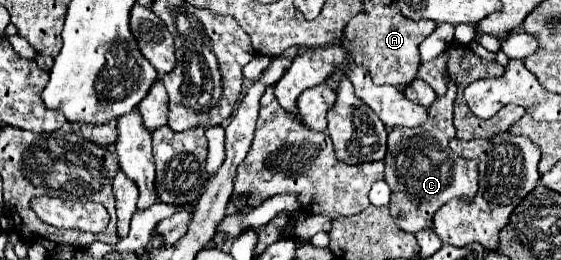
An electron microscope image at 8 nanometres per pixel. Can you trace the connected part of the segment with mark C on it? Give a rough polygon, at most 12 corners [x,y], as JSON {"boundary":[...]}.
{"boundary":[[456,86],[418,130],[392,128],[390,216],[432,228],[440,206],[478,190],[474,160],[456,158]]}

